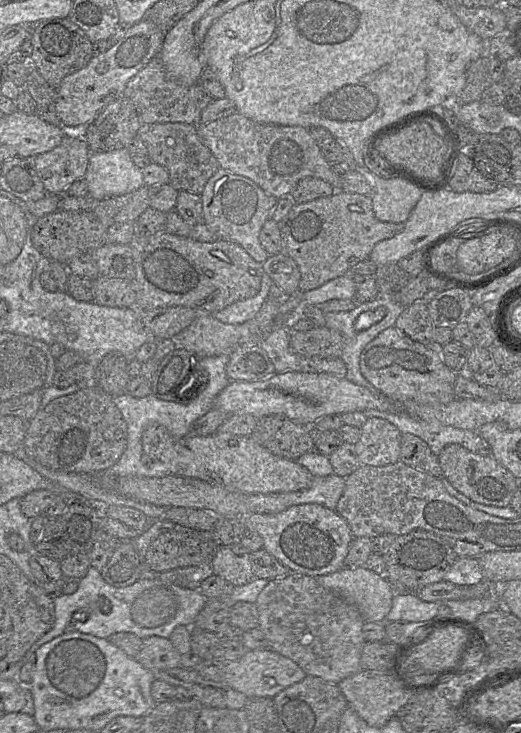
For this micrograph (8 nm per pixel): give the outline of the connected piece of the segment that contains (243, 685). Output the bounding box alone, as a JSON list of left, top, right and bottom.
[222,649,306,698]

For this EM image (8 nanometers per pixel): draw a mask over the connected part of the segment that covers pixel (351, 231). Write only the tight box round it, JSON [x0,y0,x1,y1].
[272,190,404,326]

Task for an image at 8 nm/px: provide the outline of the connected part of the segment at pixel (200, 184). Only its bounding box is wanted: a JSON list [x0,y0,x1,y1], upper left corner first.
[137,123,220,195]

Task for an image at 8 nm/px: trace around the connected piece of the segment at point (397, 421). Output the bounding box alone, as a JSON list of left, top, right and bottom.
[364,410,477,456]

